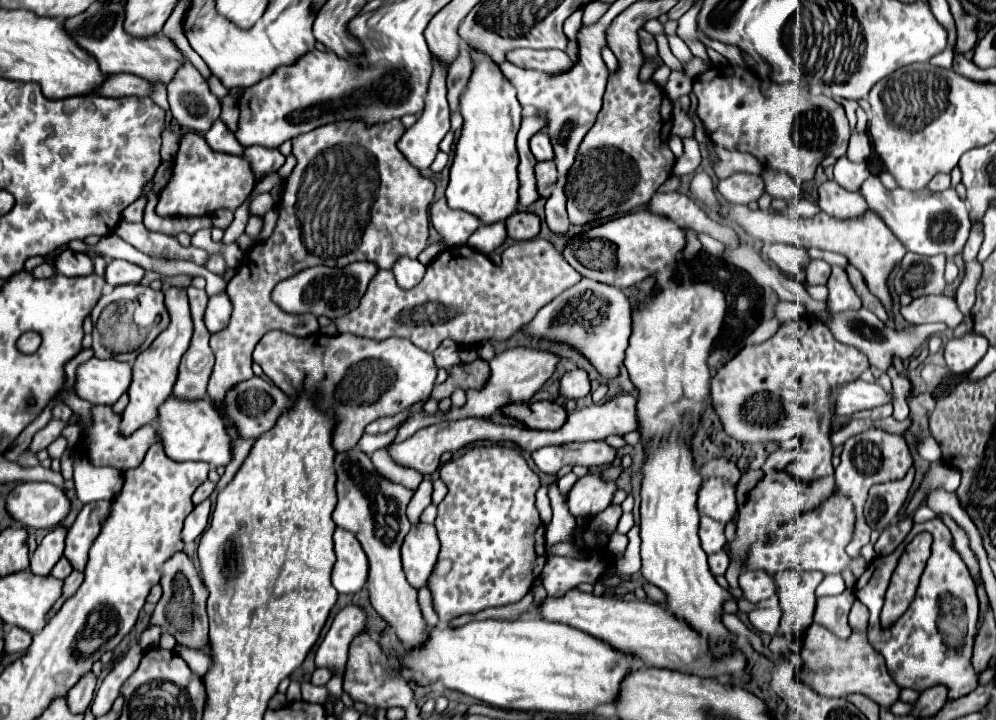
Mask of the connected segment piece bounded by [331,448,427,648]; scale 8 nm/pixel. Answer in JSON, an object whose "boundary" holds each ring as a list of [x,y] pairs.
{"boundary":[[[353,448],[349,452],[337,452],[333,468],[337,474],[335,488],[339,502],[331,518],[339,528],[345,528],[355,534],[369,560],[367,582],[369,582],[369,600],[373,608],[379,612],[383,620],[389,622],[389,626],[395,628],[399,640],[407,648],[415,648],[423,642],[427,624],[417,604],[417,590],[405,580],[399,554],[401,540],[405,532],[409,532],[411,528],[411,522],[405,516],[405,508],[413,496],[413,490],[381,476],[373,468],[371,456],[361,452],[359,448]]]}

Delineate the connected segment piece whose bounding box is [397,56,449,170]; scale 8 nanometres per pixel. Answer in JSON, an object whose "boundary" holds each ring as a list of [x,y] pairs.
{"boundary":[[[433,56],[433,74],[431,74],[431,80],[429,80],[427,96],[425,96],[425,110],[419,116],[417,124],[407,128],[405,134],[401,136],[399,144],[397,144],[397,148],[405,154],[405,158],[419,170],[427,170],[431,166],[431,162],[435,160],[435,154],[439,152],[439,142],[449,132],[449,104],[447,104],[445,78],[447,78],[447,66]]]}

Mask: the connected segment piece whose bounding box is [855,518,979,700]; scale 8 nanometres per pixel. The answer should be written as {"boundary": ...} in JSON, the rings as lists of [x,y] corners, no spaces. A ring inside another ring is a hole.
{"boundary":[[[937,518],[925,524],[913,524],[907,540],[899,544],[895,552],[887,556],[877,556],[869,564],[867,574],[859,576],[855,584],[855,596],[869,610],[867,638],[871,646],[875,648],[875,652],[879,652],[885,658],[885,666],[887,666],[887,672],[893,676],[893,682],[899,688],[911,688],[917,692],[923,692],[931,686],[941,684],[941,686],[947,686],[947,698],[957,700],[957,698],[967,696],[979,686],[979,674],[971,670],[973,640],[975,640],[975,630],[977,630],[975,624],[979,620],[979,598],[977,598],[977,588],[969,574],[969,568],[965,566],[961,556],[949,546],[951,540],[953,538],[951,538],[949,528]],[[919,532],[929,532],[935,542],[931,546],[927,570],[923,570],[921,574],[919,596],[915,596],[913,602],[909,604],[907,612],[903,614],[903,622],[893,622],[889,628],[881,628],[879,614],[883,608],[885,590],[889,586],[891,574],[895,570],[895,564],[905,544]]]}

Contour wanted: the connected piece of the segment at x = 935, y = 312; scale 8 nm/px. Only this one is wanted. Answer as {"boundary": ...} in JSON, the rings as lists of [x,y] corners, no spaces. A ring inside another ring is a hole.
{"boundary":[[[929,294],[913,300],[909,306],[901,306],[901,316],[909,324],[927,324],[927,322],[943,322],[951,330],[963,320],[957,302],[953,298]]]}

